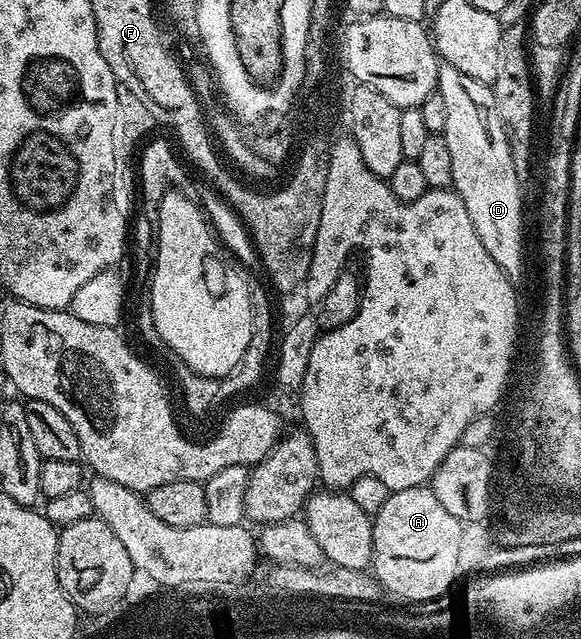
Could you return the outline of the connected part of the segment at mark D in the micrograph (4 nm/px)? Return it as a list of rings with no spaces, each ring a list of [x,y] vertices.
[[[440,64],[437,91],[441,99],[445,99],[445,127],[442,134],[445,143],[449,143],[449,156],[453,158],[453,191],[461,203],[465,203],[465,211],[469,211],[473,228],[485,246],[485,251],[489,251],[493,263],[501,267],[505,276],[518,279],[523,273],[524,186],[510,174],[507,132],[497,111],[497,99],[493,99],[491,86],[477,79],[469,79],[465,71],[457,71],[457,67],[452,65]]]

